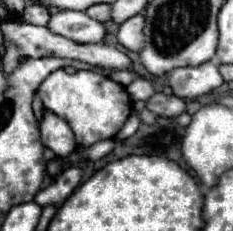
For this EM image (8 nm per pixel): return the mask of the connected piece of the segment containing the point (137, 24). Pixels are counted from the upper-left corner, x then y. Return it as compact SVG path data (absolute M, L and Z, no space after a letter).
M132 16L128 18L120 30L118 30L118 42L132 50L132 52L142 52L142 30L144 30L144 16Z

